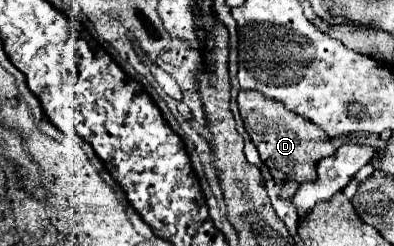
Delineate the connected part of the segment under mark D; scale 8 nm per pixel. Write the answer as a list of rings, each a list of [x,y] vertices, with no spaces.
[[[240,91],[238,107],[246,131],[260,153],[260,159],[270,169],[276,181],[296,181],[296,183],[316,181],[318,161],[336,153],[336,147],[330,143],[326,133],[318,129],[318,125],[304,121],[296,113],[288,111],[282,103],[268,99],[258,91]]]

